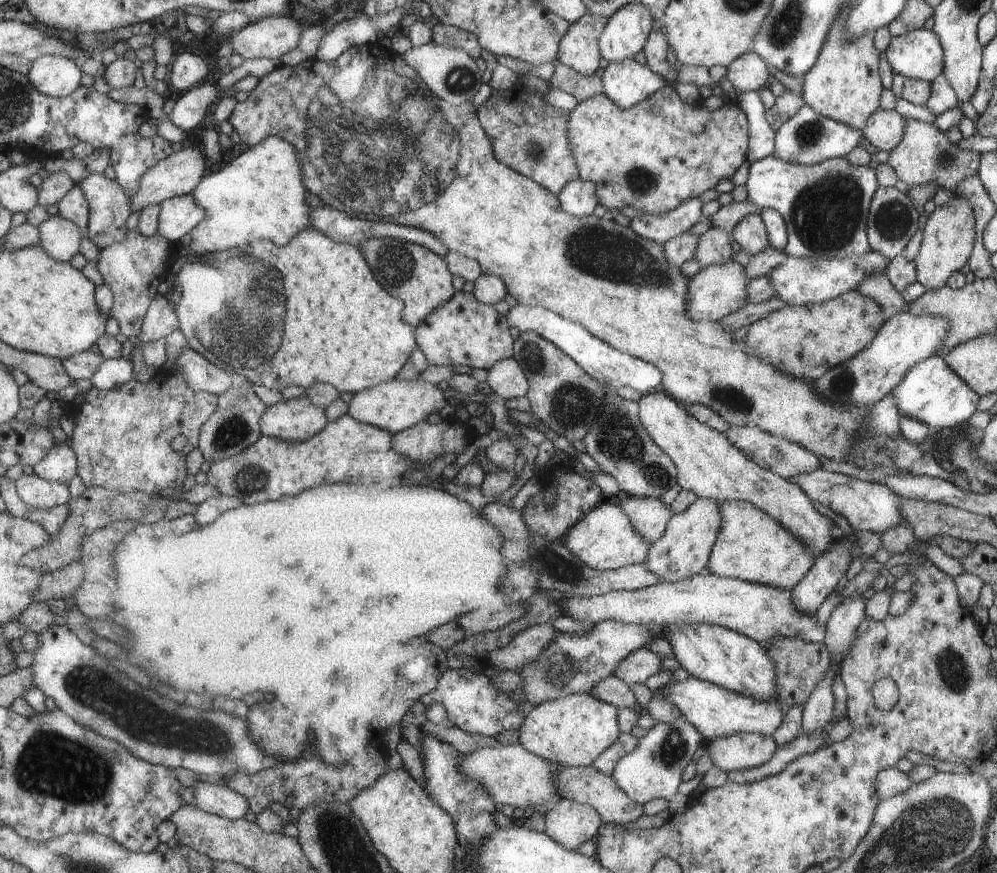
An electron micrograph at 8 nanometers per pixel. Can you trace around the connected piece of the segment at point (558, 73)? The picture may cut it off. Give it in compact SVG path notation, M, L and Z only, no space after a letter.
M560 63L549 80L552 88L563 90L577 98L579 102L603 93L601 74L583 75Z

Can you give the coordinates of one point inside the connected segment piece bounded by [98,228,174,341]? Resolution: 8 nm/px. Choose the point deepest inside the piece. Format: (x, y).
(133, 268)

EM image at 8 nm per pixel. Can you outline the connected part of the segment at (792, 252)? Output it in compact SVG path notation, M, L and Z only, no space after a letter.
M768 155L762 160L754 161L749 168L749 177L745 183L747 186L747 199L759 206L761 209L774 209L785 217L785 221L788 223L789 231L789 244L785 246L784 250L788 256L792 257L808 257L808 258L821 258L829 259L843 259L849 256L862 256L865 255L870 249L869 235L867 230L868 218L869 218L869 206L872 204L873 197L879 187L877 181L876 170L869 165L854 165L846 157L832 157L831 159L819 162L813 165L803 165L793 162L786 162L781 158L774 155Z

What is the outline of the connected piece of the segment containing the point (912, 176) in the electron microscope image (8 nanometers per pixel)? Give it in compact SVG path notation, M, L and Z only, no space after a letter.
M907 118L906 134L896 148L890 152L887 163L897 172L897 177L909 186L928 185L938 183L940 188L953 191L965 178L978 174L980 169L981 154L969 149L960 149L957 143L951 142L949 136L940 130L934 123L925 123Z

